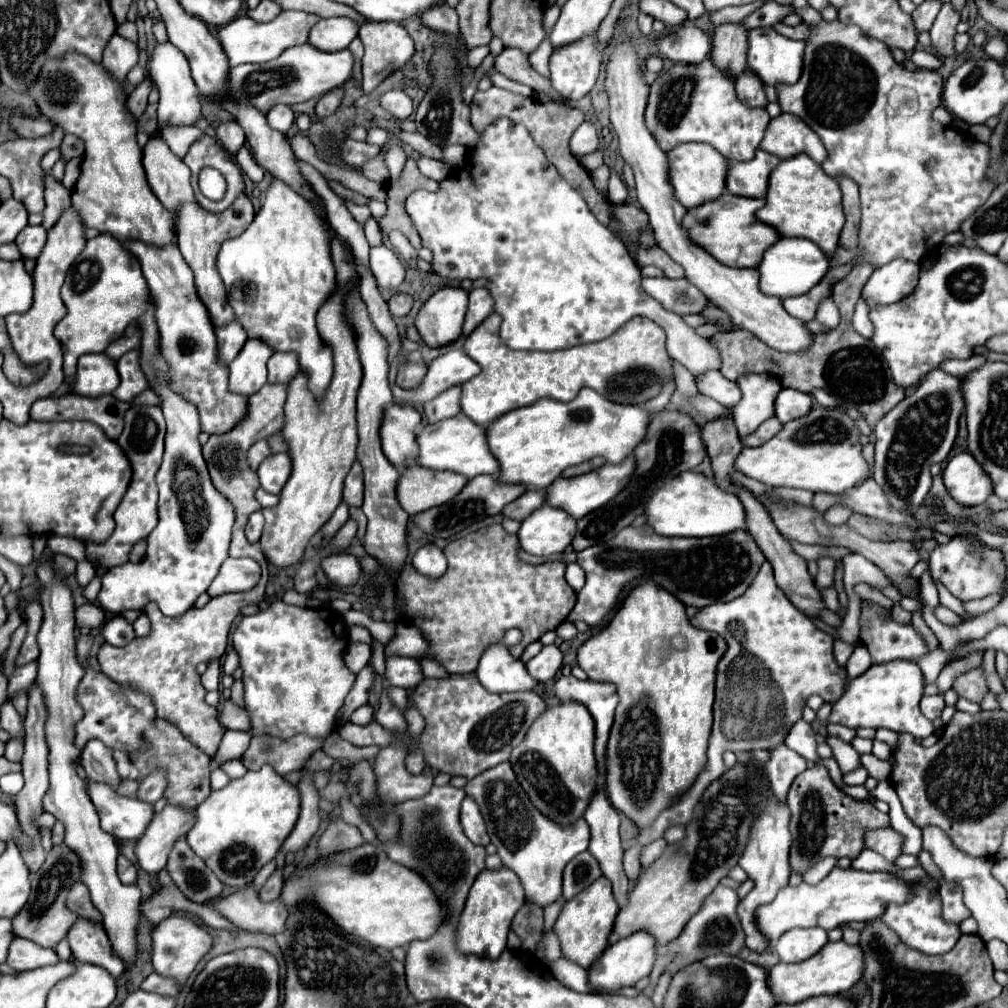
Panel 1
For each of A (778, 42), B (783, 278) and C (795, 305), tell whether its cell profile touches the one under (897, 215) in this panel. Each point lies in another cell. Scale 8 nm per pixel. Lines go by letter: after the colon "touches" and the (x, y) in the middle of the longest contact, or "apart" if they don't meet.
A: touches (801, 70)
B: touches (827, 260)
C: touches (840, 266)

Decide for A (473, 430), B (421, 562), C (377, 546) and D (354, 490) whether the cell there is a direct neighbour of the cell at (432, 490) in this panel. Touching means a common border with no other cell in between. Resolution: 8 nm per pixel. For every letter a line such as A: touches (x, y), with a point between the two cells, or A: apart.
A: touches (440, 471)
B: apart
C: touches (396, 497)
D: apart

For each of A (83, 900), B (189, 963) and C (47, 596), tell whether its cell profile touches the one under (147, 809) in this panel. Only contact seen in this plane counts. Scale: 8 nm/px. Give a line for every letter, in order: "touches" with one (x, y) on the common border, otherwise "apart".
A: apart
B: apart
C: touches (99, 819)

